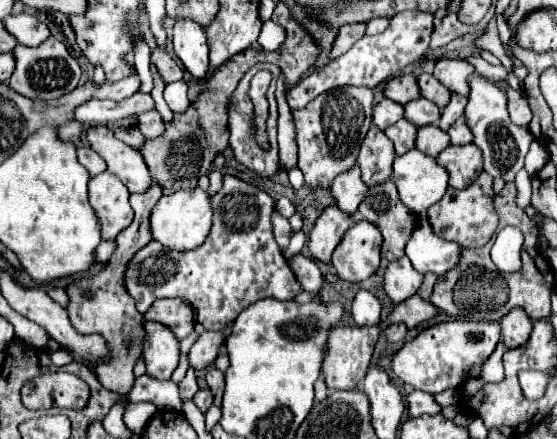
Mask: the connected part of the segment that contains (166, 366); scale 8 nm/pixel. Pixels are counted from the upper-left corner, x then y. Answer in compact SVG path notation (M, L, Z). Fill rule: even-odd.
M145 323L145 331L147 341L143 359L147 363L147 375L169 379L179 365L179 339L161 323Z

